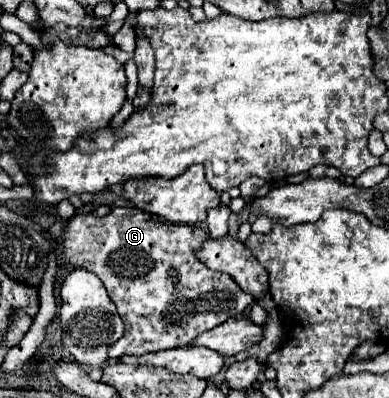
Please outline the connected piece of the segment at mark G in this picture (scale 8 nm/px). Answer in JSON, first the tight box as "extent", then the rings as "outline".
{"extent":[61,206,255,358],"outline":[[[131,206],[113,208],[103,218],[95,214],[77,214],[67,220],[65,236],[61,242],[61,268],[65,268],[67,272],[77,268],[95,272],[105,284],[111,300],[115,302],[125,322],[125,336],[109,348],[111,358],[121,358],[123,354],[141,356],[147,352],[187,346],[197,334],[213,330],[215,326],[223,324],[233,316],[241,316],[255,302],[255,298],[243,292],[229,274],[213,272],[197,262],[195,254],[207,238],[209,234],[199,226],[165,224],[165,220]]]}

